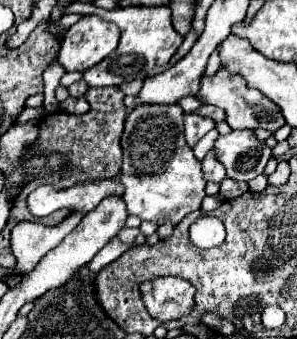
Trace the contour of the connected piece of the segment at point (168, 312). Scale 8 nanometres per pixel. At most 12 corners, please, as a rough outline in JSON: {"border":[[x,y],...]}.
{"border":[[183,278],[141,284],[149,314],[167,322],[189,314],[195,288]]}

